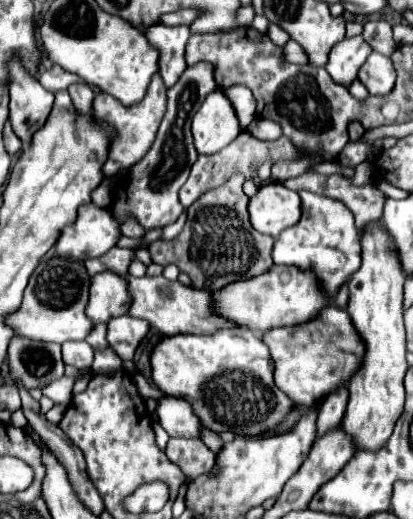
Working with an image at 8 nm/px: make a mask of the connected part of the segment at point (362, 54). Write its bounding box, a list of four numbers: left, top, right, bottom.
[326,37,372,87]

